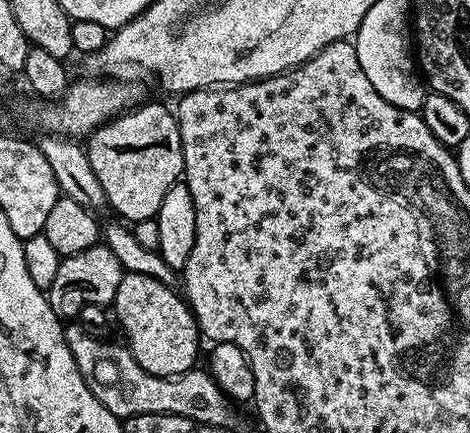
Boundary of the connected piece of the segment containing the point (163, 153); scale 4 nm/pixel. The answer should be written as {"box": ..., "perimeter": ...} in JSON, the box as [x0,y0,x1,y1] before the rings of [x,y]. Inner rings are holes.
{"box":[87,102,185,224],"perimeter":[[[148,102],[117,115],[110,122],[104,122],[87,138],[91,168],[95,176],[99,176],[99,184],[103,184],[108,209],[113,209],[118,219],[129,224],[156,218],[159,204],[163,204],[163,196],[167,196],[169,189],[179,181],[185,168],[176,113],[170,107],[168,110],[157,102]]]}

